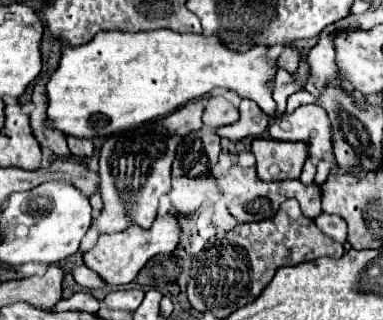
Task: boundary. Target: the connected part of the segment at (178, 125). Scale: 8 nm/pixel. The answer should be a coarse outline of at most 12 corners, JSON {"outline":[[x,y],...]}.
{"outline":[[204,103],[108,137],[94,229],[150,229]]}

